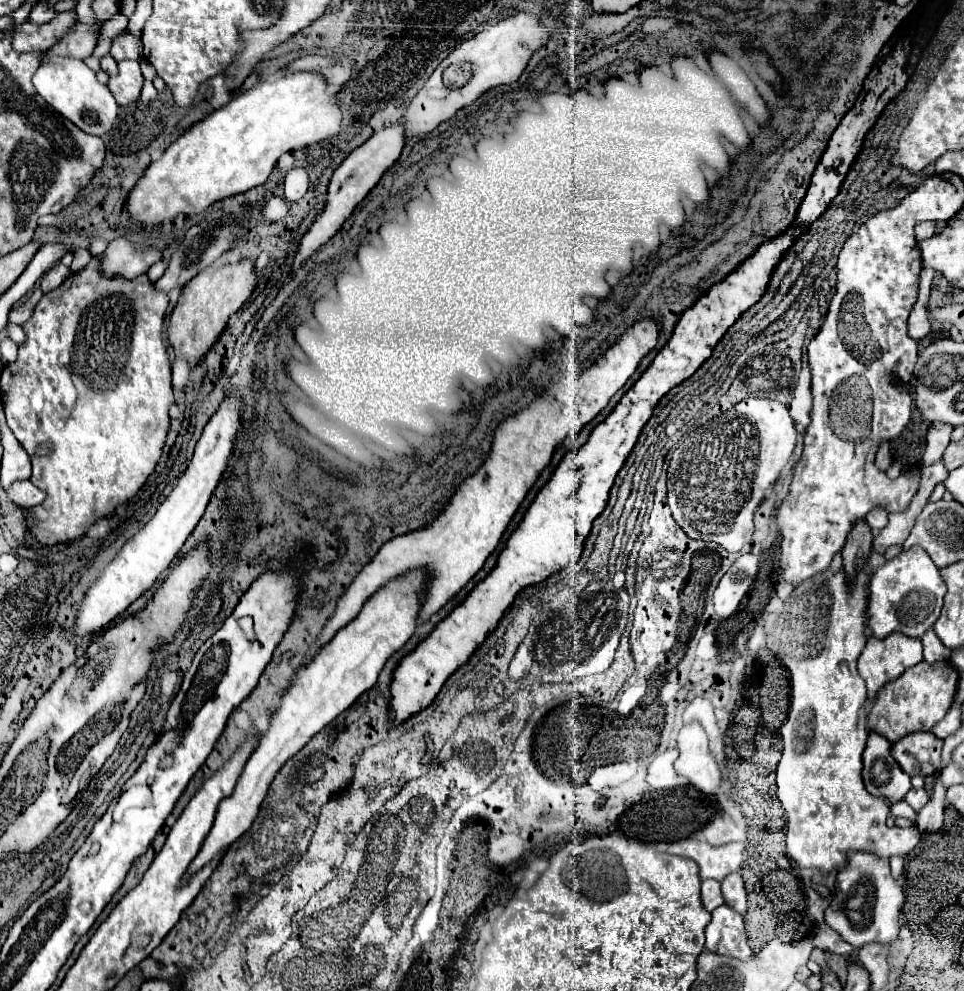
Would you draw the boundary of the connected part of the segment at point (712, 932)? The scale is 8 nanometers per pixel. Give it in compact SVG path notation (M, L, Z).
M721 905L713 911L711 923L705 927L705 947L711 953L729 955L737 959L747 959L753 951L747 943L743 917L731 911L727 905Z

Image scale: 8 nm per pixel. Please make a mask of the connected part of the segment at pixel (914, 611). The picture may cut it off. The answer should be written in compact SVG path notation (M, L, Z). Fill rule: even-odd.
M911 547L891 561L885 561L881 569L869 581L869 603L867 603L867 631L875 637L885 639L887 635L901 631L907 637L921 637L935 625L943 607L945 581L921 547Z

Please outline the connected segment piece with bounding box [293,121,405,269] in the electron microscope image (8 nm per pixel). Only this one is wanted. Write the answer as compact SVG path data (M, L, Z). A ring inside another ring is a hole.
M401 121L373 133L371 139L367 139L361 147L357 147L343 163L341 167L333 173L331 181L329 181L329 189L327 189L327 205L325 211L315 219L315 223L311 225L311 229L305 233L305 237L301 239L301 247L299 253L295 255L295 263L293 269L301 267L301 263L319 247L323 245L329 237L333 237L337 233L337 229L345 223L345 219L353 213L353 209L357 207L357 203L377 185L377 181L381 179L381 175L401 157L401 151L405 147L405 125Z

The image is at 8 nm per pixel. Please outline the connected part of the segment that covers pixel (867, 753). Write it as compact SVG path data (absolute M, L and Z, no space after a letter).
M869 733L867 747L863 751L863 781L869 793L883 795L891 803L905 797L911 789L909 775L891 757L891 743L877 733Z

